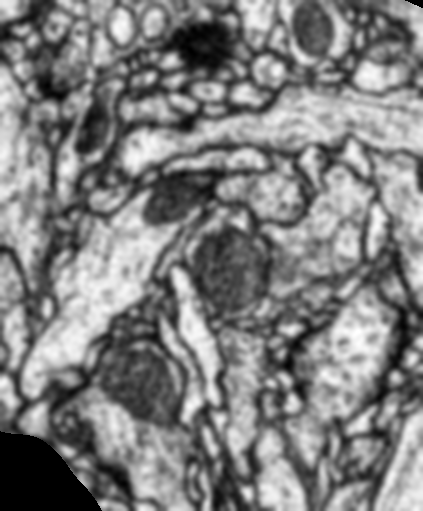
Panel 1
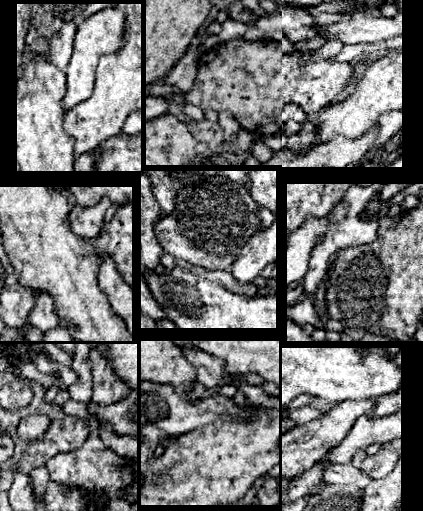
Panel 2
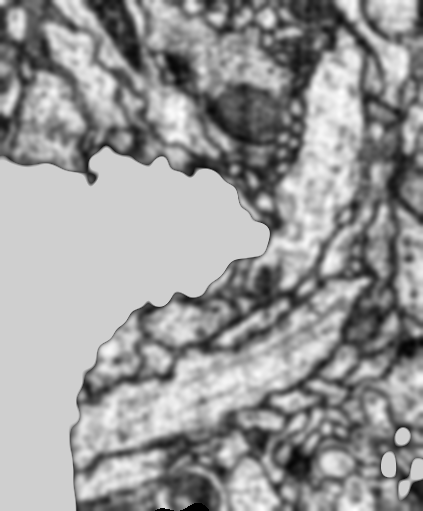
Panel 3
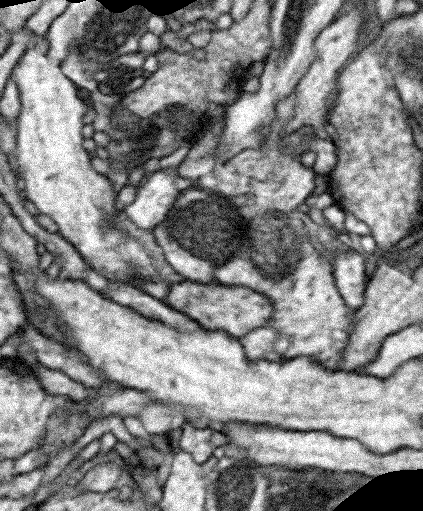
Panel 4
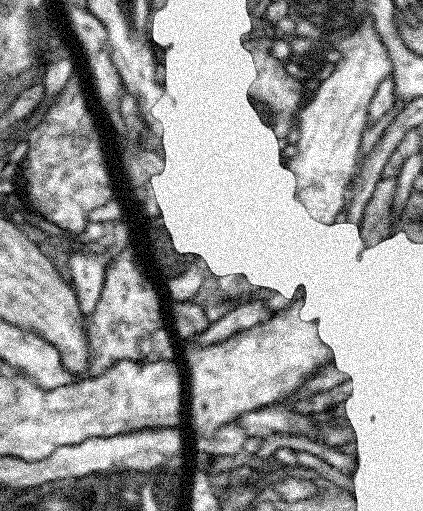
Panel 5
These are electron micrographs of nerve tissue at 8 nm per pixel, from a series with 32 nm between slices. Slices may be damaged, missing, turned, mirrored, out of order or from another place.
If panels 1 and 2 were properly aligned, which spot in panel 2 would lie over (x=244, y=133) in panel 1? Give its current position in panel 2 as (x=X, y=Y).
(x=85, y=293)

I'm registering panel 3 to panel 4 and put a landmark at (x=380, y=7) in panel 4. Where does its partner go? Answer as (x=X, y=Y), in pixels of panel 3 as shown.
(x=23, y=25)

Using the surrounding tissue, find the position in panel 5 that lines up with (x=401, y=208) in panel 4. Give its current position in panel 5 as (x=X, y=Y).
(x=46, y=189)

